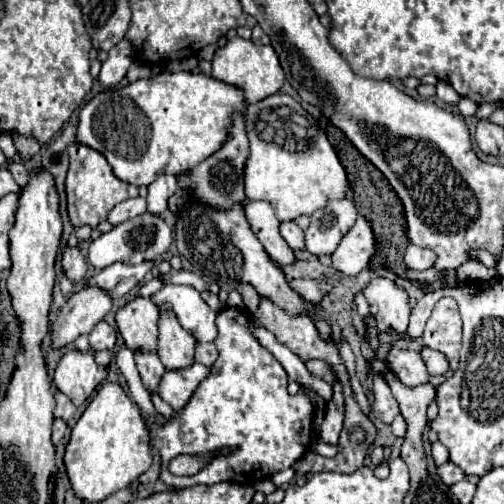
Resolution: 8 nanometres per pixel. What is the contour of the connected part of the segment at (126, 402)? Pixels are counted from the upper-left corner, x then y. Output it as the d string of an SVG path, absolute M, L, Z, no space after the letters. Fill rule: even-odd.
M102 384L84 414L70 432L64 466L74 494L80 500L100 502L130 486L152 464L152 446L140 408L126 396L120 384Z

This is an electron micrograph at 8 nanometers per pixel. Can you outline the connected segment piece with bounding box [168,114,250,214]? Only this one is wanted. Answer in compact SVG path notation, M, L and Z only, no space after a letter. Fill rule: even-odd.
M240 114L232 116L232 128L230 128L230 138L226 140L226 144L214 152L212 156L208 156L204 162L200 162L196 168L182 172L180 176L176 176L178 180L178 190L174 192L174 196L168 200L168 208L172 214L180 214L182 208L190 202L196 200L200 204L206 204L210 208L216 210L230 210L234 204L246 204L246 192L244 192L244 164L246 158L250 154L250 144L248 144L248 136L246 136L246 126L244 126L244 118Z

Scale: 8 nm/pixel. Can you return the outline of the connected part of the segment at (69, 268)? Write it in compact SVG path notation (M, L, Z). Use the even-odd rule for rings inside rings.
M66 244L64 252L62 252L62 268L64 268L64 274L72 282L80 282L86 278L86 260L76 246Z

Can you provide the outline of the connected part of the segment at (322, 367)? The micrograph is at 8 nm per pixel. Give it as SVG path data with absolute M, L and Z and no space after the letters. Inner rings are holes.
M308 360L306 362L306 368L308 368L308 372L312 376L316 376L316 378L328 382L328 384L332 384L334 376L332 376L332 372L330 372L330 368L328 368L328 364L324 360Z

